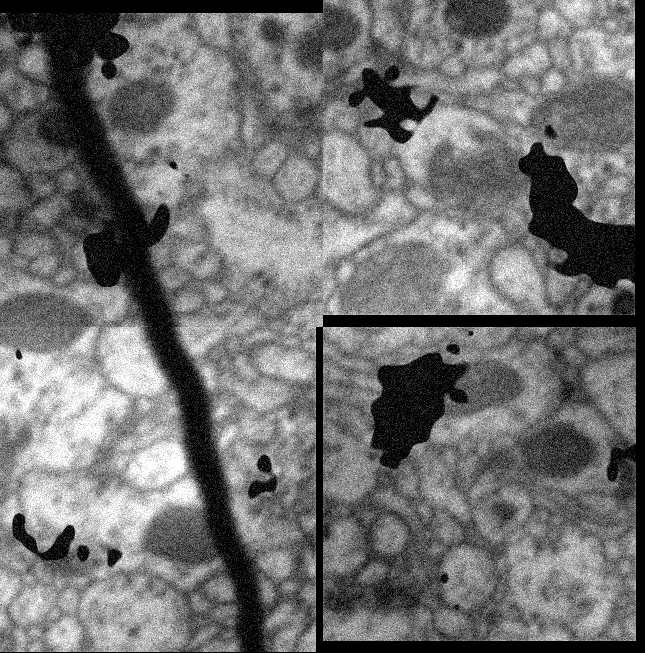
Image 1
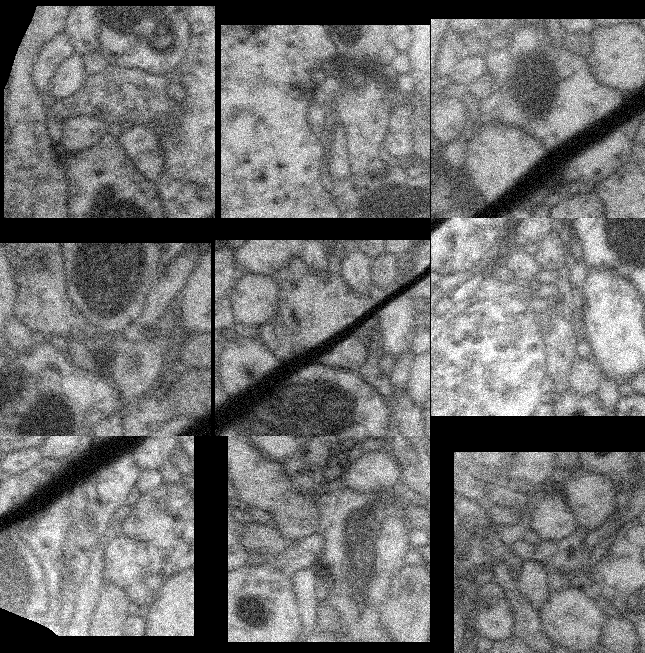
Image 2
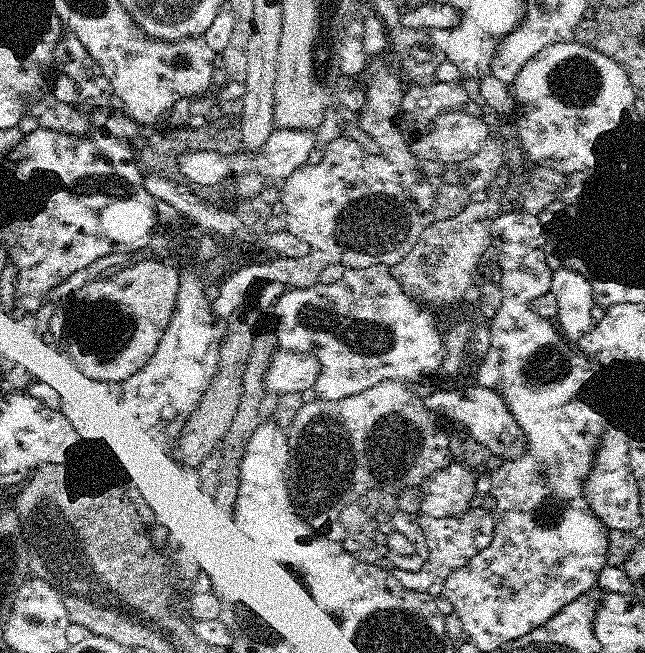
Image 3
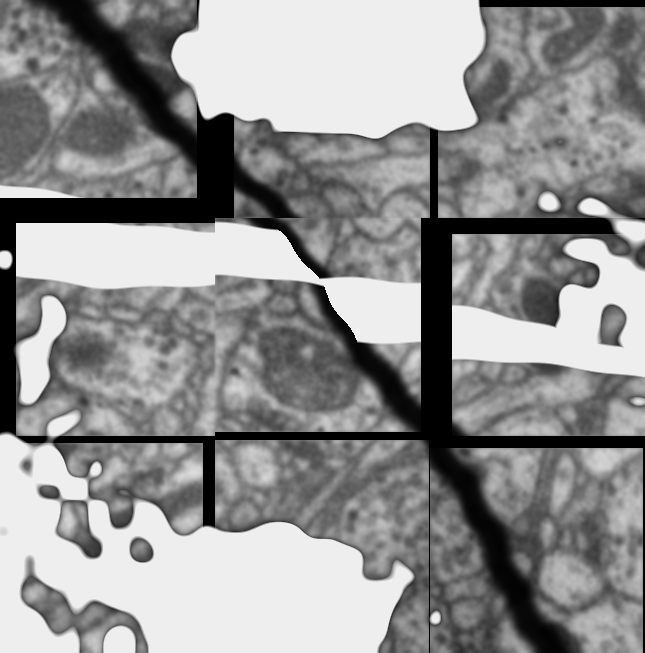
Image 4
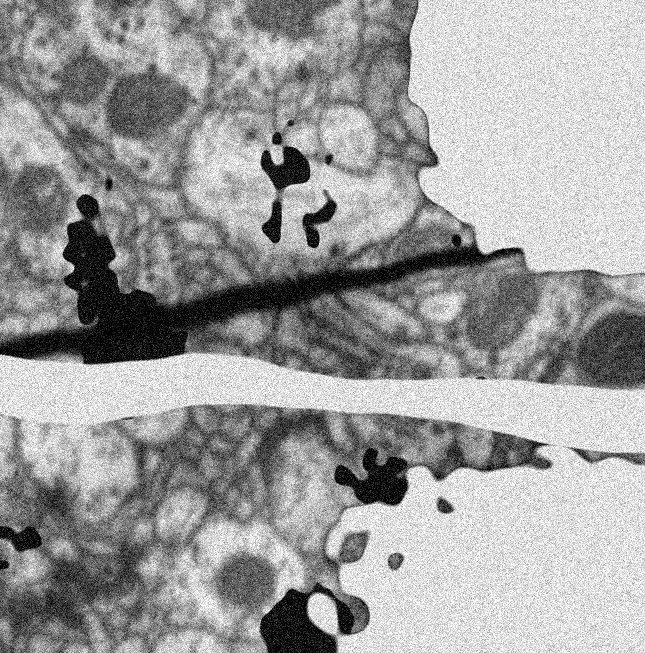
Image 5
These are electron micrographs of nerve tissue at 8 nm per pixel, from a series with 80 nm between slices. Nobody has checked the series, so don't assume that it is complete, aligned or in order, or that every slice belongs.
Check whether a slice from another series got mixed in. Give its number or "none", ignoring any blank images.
3

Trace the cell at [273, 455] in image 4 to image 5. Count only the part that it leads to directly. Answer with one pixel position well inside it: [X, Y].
[444, 308]

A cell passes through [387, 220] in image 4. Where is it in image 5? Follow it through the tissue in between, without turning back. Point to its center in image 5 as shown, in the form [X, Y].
[304, 138]

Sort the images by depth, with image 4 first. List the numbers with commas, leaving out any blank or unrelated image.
4, 2, 1, 5

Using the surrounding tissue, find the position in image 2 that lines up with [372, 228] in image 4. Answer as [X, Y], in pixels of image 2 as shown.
[267, 311]

